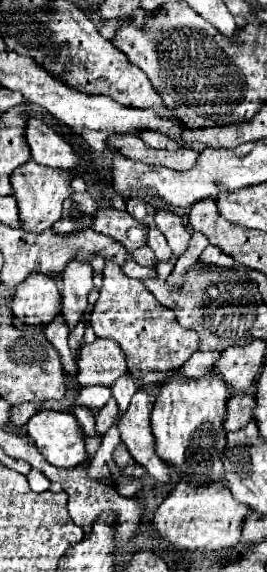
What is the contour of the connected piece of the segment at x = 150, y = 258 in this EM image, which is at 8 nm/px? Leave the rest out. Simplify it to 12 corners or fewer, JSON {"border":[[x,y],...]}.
{"border":[[146,247],[134,251],[136,263],[156,267],[158,259],[152,249]]}

